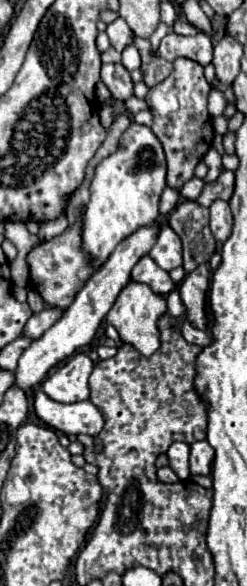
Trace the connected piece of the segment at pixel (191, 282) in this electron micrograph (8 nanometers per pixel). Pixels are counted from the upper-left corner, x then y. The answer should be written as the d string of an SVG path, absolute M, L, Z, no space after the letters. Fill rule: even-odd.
M202 264L194 272L186 274L186 278L180 284L180 296L182 296L182 302L186 304L186 316L200 330L206 328L206 292L208 292L208 284L210 284L208 264Z

